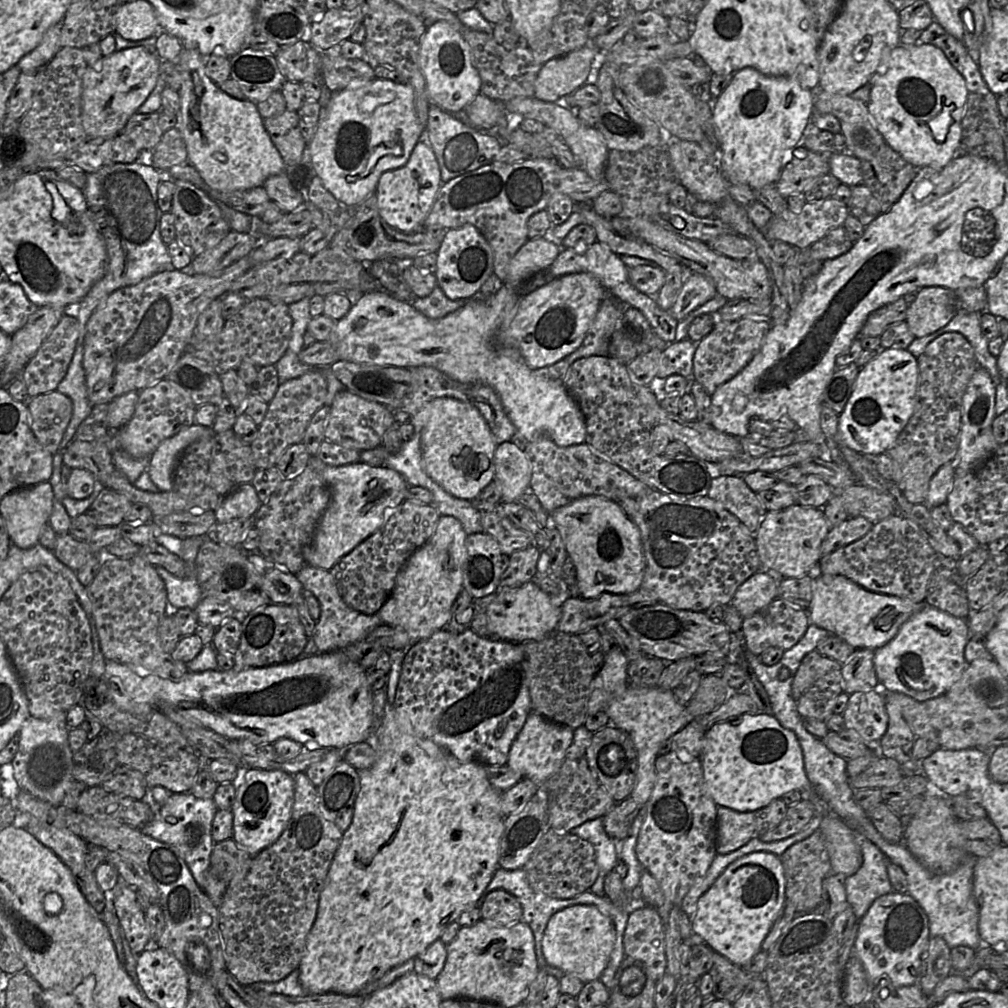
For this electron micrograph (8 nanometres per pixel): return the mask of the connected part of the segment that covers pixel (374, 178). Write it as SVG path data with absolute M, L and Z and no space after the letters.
M375 77L363 85L350 85L333 93L327 105L321 108L315 134L308 144L309 166L342 206L355 205L375 191L384 172L407 163L416 143L425 140L424 131L416 114L413 88L408 84Z

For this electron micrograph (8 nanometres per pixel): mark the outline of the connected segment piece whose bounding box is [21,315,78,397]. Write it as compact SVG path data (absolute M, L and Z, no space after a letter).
M63 315L21 373L31 397L55 391L67 373L78 338L76 317Z

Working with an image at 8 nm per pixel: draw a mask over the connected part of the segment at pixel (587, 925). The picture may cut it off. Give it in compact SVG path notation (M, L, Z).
M593 905L565 907L551 916L542 938L547 965L577 976L584 984L599 980L607 966L616 939L612 921Z

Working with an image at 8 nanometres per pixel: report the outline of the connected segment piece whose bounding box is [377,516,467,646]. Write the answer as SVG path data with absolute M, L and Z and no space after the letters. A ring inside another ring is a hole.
M440 516L432 537L415 550L397 574L394 587L378 611L382 624L401 627L409 636L411 646L429 638L436 631L447 627L451 608L463 590L463 564L466 556L466 537L462 524L452 516Z

